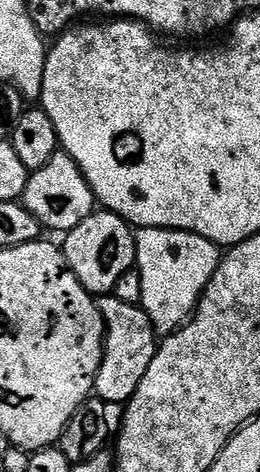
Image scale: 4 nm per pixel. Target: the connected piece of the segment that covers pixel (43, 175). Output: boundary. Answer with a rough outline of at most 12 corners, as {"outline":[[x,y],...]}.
{"outline":[[58,150],[28,177],[22,205],[45,229],[74,230],[96,195]]}

